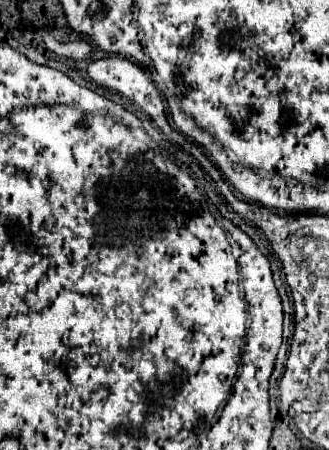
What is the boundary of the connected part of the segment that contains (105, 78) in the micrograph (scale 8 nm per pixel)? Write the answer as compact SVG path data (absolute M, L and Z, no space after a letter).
M118 55L91 61L91 63L89 63L89 77L91 77L97 85L101 85L101 87L111 89L111 91L117 91L117 93L121 93L123 97L133 99L133 101L141 107L141 111L145 111L145 113L157 123L157 127L159 127L163 133L175 133L175 131L171 129L171 125L167 123L165 107L163 107L163 101L161 101L161 95L159 95L157 87L147 79L147 75L143 73L143 69L141 69L139 65L135 65L133 61L129 61L129 59Z

